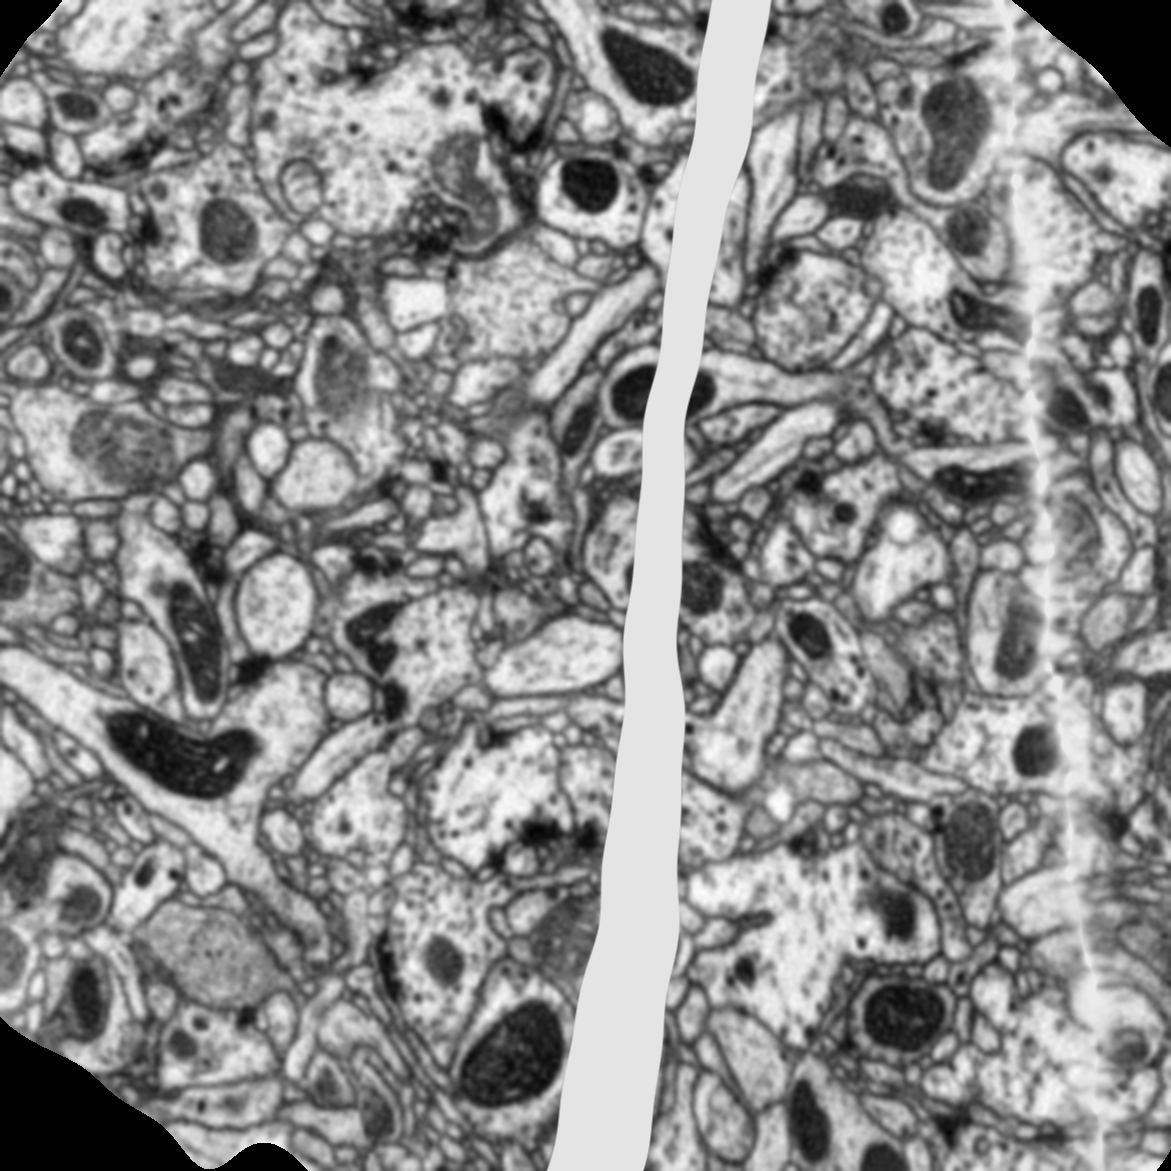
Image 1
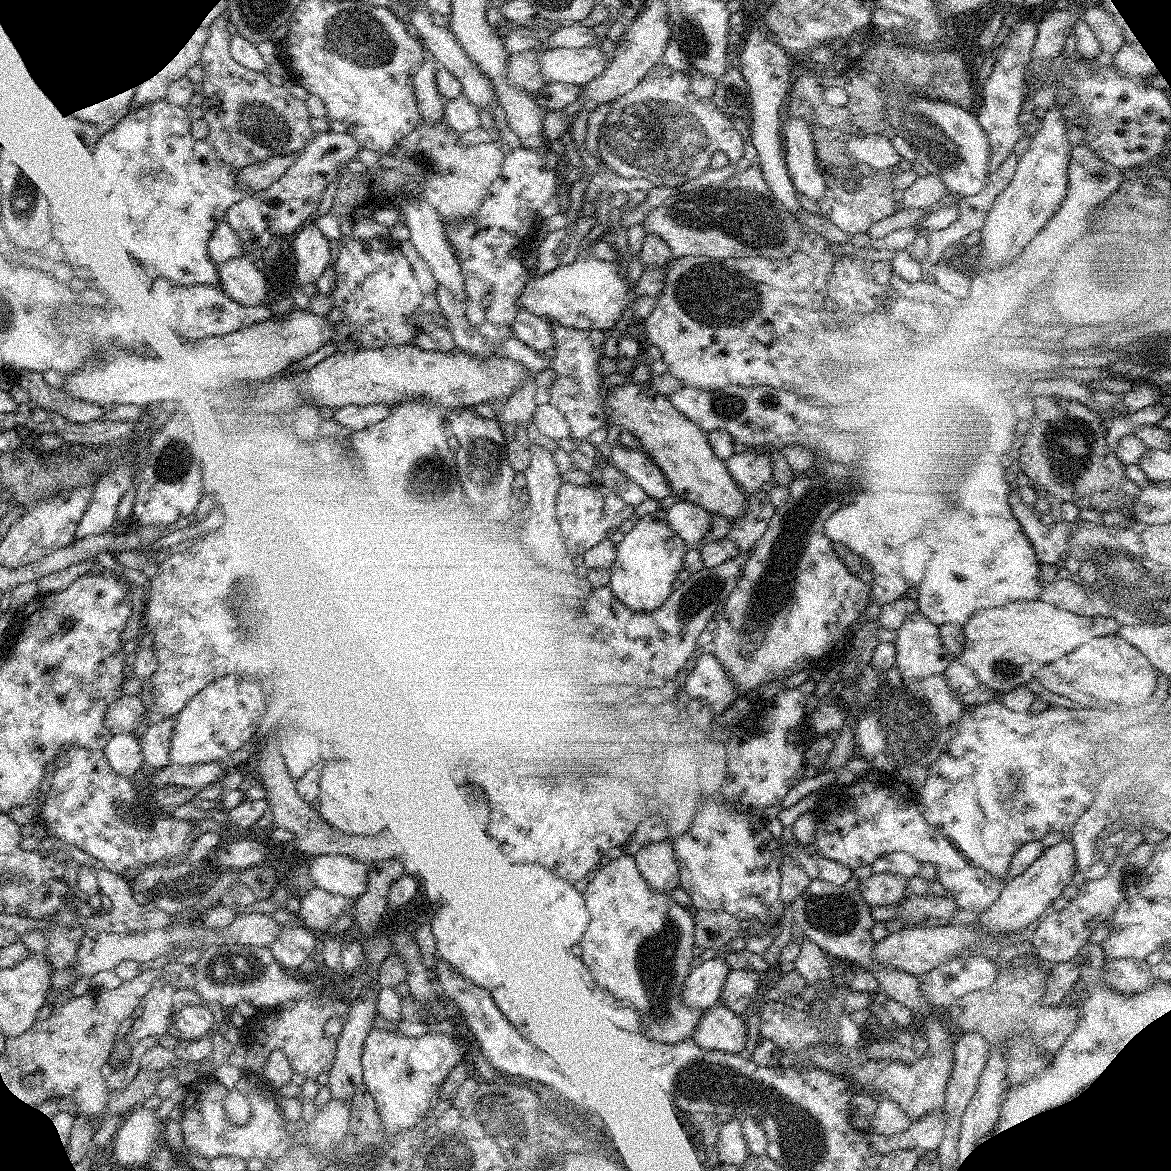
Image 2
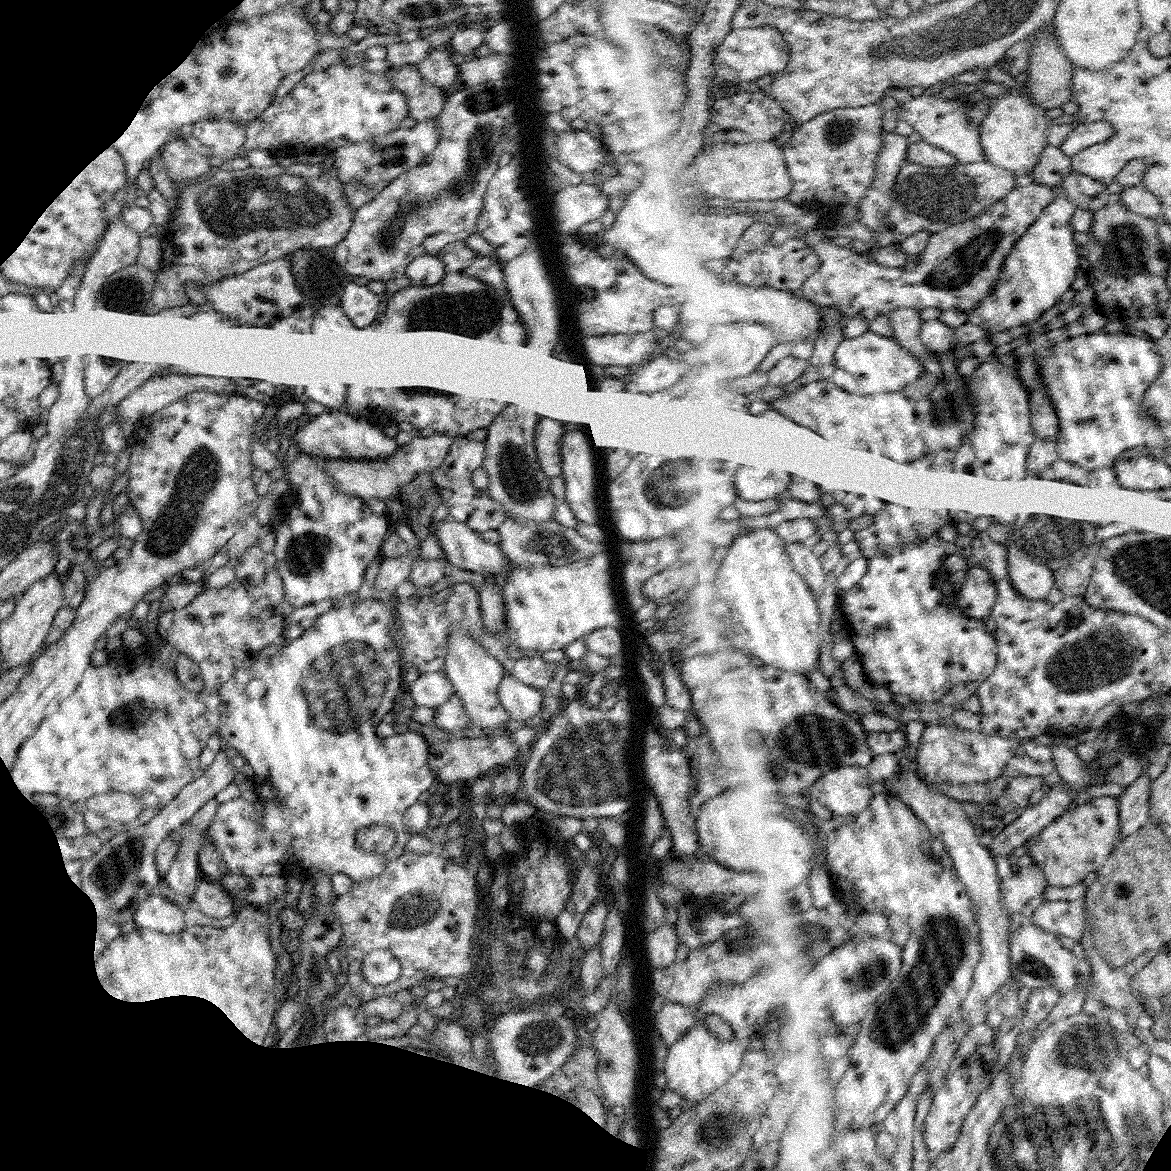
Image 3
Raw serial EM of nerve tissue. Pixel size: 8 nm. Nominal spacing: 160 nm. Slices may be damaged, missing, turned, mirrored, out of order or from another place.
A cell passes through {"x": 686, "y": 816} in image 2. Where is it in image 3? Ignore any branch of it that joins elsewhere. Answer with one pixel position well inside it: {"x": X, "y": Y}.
{"x": 944, "y": 817}

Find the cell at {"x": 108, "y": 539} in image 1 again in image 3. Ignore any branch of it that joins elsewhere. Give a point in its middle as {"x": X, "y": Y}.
{"x": 674, "y": 1020}

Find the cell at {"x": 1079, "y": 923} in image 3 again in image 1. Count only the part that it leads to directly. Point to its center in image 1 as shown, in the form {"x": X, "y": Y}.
{"x": 204, "y": 876}

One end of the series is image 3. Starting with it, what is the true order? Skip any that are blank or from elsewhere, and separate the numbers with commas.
3, 1, 2

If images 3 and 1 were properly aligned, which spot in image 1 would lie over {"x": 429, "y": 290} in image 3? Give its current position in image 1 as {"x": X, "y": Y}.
{"x": 849, "y": 292}

